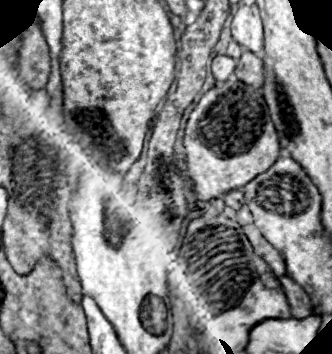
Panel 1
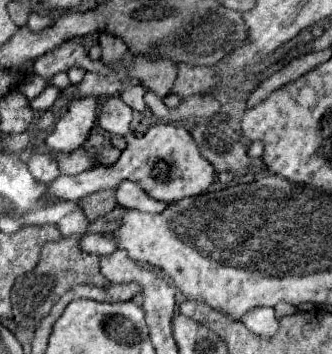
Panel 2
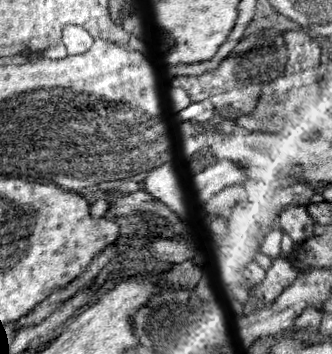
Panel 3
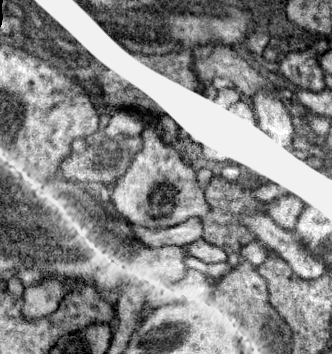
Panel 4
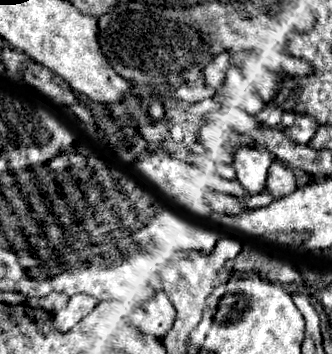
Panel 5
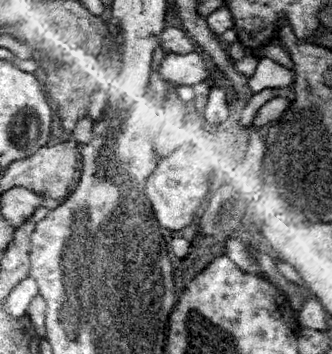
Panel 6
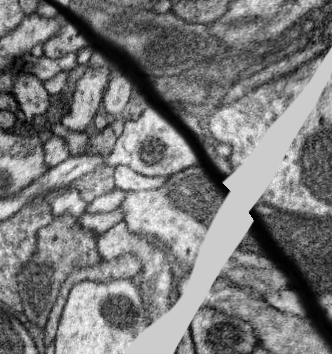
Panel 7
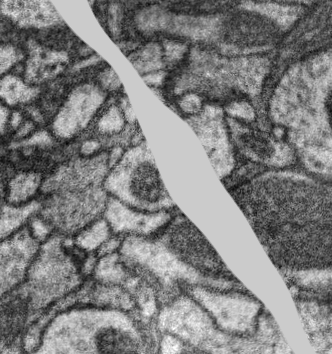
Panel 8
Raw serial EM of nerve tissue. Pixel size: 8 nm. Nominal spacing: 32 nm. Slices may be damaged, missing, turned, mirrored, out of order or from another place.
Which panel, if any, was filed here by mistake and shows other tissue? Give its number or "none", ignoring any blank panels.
1

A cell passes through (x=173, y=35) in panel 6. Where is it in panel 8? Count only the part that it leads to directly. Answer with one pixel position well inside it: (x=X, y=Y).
(x=23, y=185)

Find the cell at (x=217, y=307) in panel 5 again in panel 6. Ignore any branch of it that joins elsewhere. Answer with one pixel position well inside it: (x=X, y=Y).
(x=11, y=118)

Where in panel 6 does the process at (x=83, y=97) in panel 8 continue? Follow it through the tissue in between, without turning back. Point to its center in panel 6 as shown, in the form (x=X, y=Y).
(x=186, y=70)

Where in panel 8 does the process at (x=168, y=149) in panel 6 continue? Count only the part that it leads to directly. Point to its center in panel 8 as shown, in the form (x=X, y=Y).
(x=123, y=221)

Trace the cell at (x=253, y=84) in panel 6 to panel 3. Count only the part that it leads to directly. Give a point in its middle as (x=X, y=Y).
(x=253, y=273)

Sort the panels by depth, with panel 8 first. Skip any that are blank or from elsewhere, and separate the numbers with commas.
8, 4, 7, 2, 3, 5, 6

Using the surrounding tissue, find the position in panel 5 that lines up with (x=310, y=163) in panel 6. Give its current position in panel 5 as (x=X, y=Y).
(x=161, y=37)

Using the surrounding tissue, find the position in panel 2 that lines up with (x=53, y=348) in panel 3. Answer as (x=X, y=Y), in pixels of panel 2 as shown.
(x=300, y=24)

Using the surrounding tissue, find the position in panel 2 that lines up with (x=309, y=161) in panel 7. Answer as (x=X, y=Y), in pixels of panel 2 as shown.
(x=328, y=130)

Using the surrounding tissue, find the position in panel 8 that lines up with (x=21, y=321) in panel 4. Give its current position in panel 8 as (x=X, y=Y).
(x=256, y=341)

